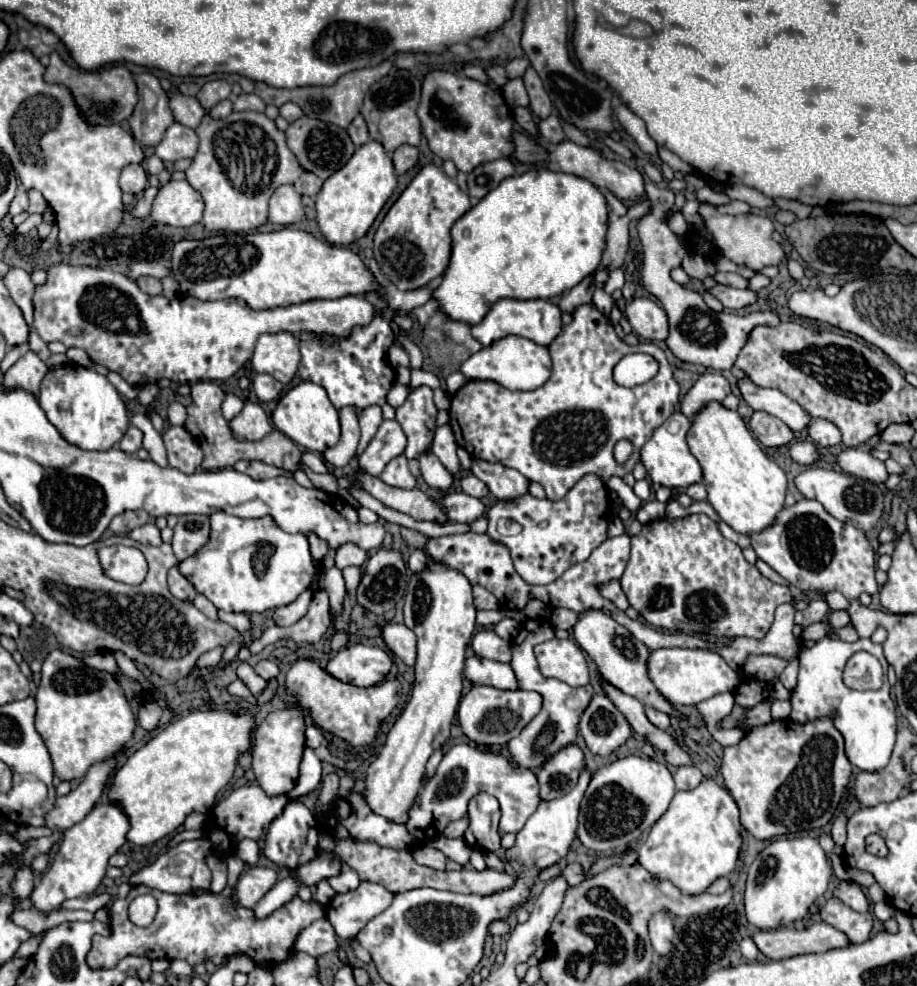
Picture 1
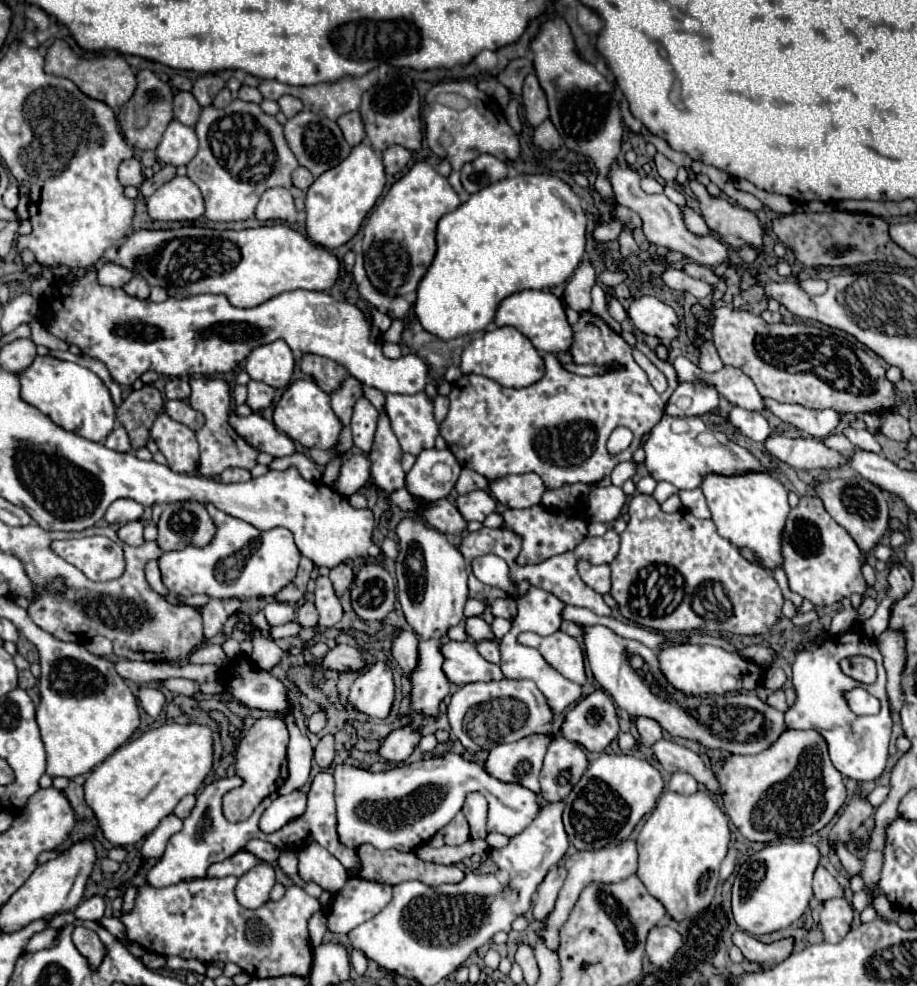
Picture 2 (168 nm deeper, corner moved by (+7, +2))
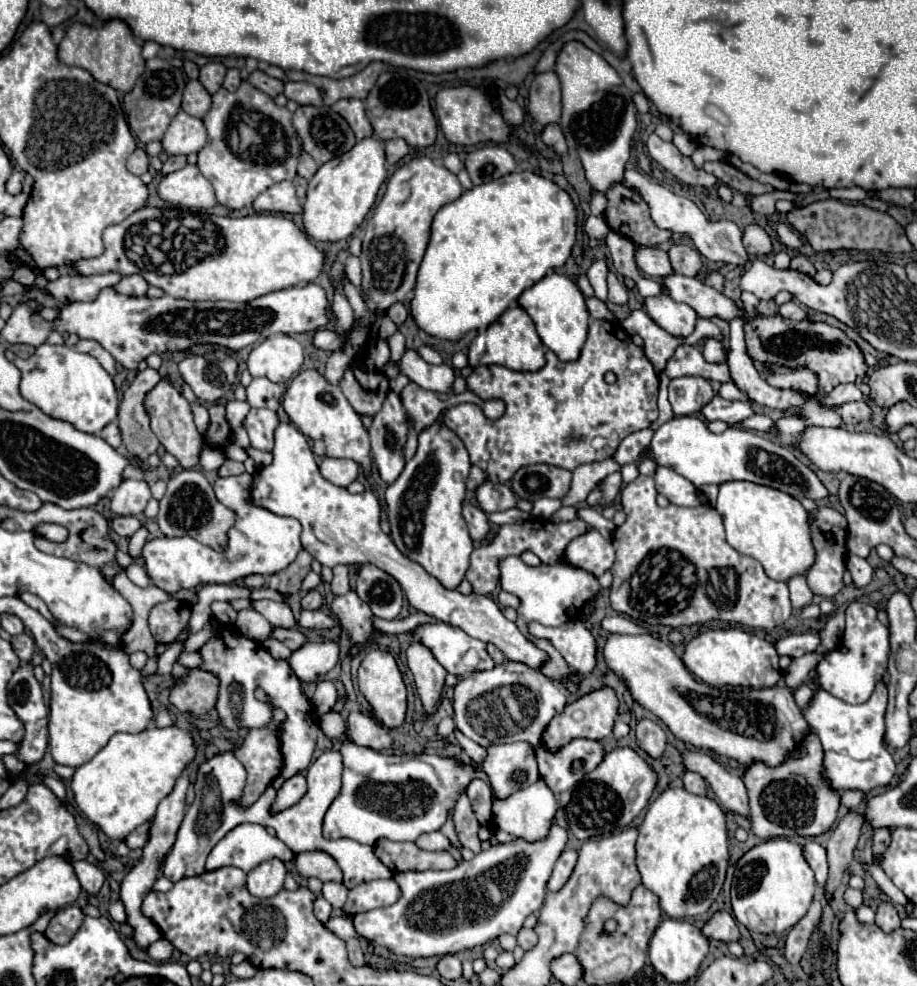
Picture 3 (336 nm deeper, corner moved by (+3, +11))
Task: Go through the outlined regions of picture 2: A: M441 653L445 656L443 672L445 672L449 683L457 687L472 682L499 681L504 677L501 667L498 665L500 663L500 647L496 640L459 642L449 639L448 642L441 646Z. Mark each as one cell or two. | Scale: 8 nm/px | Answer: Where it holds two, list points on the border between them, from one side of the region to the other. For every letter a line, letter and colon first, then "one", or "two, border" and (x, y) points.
A: two, border (475, 642), (476, 650), (483, 657), (497, 664)

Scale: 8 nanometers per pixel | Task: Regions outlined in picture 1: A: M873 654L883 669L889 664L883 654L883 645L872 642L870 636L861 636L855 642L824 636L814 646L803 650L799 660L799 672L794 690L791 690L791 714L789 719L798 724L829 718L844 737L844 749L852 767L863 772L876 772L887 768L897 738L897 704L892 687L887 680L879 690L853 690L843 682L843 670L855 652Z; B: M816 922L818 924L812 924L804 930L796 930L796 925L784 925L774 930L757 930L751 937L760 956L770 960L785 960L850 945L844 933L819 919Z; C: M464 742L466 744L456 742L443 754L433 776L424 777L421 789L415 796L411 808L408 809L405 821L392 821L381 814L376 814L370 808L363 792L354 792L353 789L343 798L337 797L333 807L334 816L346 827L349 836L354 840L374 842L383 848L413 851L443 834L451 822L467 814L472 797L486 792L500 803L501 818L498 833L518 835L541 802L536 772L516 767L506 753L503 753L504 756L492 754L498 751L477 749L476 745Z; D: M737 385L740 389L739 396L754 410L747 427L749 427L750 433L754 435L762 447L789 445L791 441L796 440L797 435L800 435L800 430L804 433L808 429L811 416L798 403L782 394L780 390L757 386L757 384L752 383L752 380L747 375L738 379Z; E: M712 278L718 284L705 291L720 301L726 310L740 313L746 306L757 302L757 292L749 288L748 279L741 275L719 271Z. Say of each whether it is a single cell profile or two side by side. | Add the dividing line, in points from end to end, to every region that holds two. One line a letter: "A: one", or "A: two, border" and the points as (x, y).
A: one
B: one
C: one
D: two, border (754, 411), (765, 411), (769, 415), (781, 419), (797, 434)
E: two, border (718, 284), (733, 287), (748, 288)

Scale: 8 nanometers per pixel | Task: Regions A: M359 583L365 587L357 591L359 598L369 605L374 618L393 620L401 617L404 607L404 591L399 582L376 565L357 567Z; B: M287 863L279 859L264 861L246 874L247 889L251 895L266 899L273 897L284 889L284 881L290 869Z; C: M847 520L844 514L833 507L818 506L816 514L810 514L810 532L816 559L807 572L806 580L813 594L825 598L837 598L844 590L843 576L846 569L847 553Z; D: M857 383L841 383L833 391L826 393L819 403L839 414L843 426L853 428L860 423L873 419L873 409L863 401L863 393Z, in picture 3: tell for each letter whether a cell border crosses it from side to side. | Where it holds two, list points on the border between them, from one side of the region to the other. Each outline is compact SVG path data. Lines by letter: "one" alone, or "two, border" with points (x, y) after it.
A: one
B: one
C: one
D: two, border (862, 400), (851, 400), (837, 404), (832, 408)

